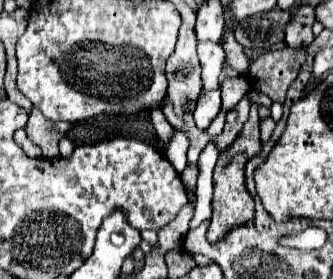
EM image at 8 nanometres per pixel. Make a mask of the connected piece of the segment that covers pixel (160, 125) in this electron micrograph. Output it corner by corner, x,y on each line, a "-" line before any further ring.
154,109
154,111
152,111
152,126
160,142
159,147
168,149
168,145
170,145
170,141
172,141
172,135
174,135
174,129
172,129
172,125
166,121
166,117
164,117
164,113
162,113
160,109

